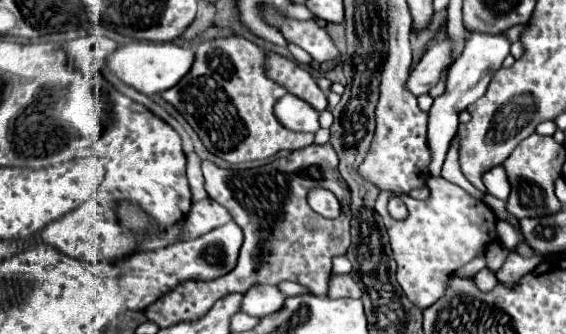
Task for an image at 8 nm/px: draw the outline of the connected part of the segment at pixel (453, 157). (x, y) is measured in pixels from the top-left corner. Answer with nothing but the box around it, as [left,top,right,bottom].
[441,137,485,199]

